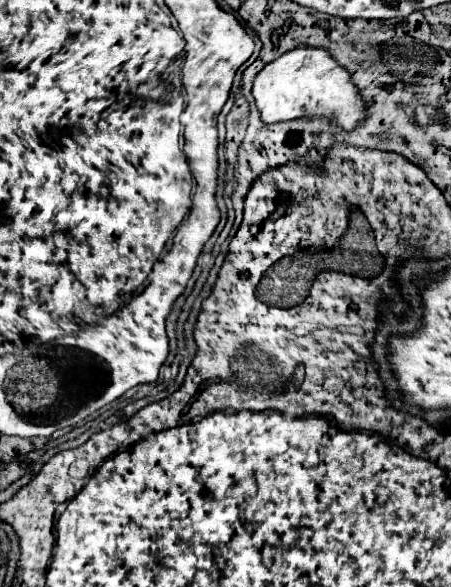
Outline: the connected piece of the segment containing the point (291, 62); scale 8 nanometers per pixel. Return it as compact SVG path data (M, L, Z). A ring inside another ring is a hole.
M310 46L294 48L262 68L254 80L252 96L264 124L300 118L330 118L342 130L354 130L368 114L368 106L352 84L350 74L340 68L326 50Z

